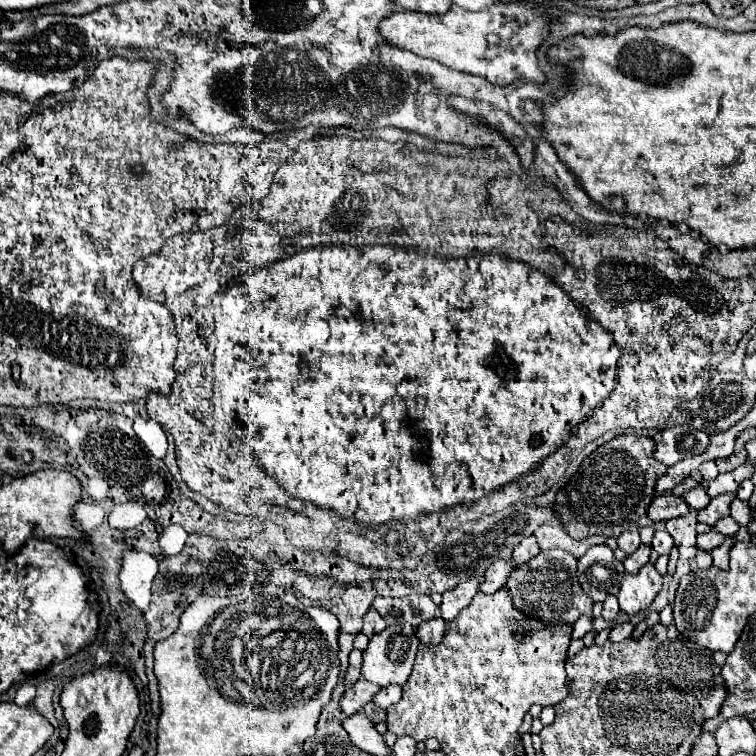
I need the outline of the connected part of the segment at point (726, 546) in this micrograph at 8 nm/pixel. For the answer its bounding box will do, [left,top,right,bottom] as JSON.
[711,537,736,570]

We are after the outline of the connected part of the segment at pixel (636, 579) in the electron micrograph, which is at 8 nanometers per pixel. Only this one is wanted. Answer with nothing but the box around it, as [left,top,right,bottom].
[617,564,661,616]

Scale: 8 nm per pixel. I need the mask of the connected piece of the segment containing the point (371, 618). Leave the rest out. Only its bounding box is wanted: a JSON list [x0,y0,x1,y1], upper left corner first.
[363,608,387,636]

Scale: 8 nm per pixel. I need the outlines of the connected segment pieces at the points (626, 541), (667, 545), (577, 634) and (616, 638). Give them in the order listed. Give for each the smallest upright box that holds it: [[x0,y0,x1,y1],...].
[[617,530,641,554],[651,530,673,554],[573,616,591,640],[609,622,633,642]]

